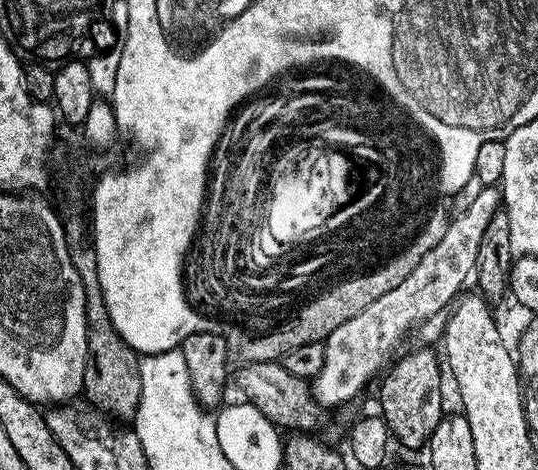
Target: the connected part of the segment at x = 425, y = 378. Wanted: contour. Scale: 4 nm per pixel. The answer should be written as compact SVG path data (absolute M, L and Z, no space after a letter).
M418 349L419 350L411 351L410 354L403 355L401 359L398 357L396 361L384 371L383 377L380 379L380 382L382 381L381 410L379 409L380 417L385 420L392 441L396 443L396 445L398 442L399 445L406 446L407 449L414 450L414 452L428 447L429 438L435 432L435 428L441 423L443 417L443 411L441 411L441 370L443 374L442 359L439 357L438 351L436 354L436 349Z

